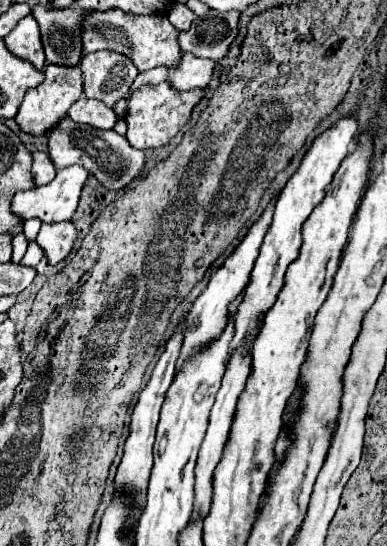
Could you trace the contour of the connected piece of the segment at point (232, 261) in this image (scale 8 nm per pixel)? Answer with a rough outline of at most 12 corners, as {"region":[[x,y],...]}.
{"region":[[278,194],[212,274],[188,314],[184,358],[224,330],[244,290]]}

